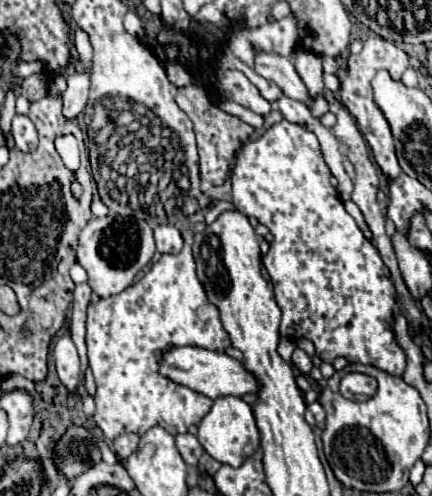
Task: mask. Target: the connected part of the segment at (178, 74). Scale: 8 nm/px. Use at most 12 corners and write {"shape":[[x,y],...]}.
{"shape":[[169,64],[167,76],[175,86],[189,86],[189,72],[181,64]]}

